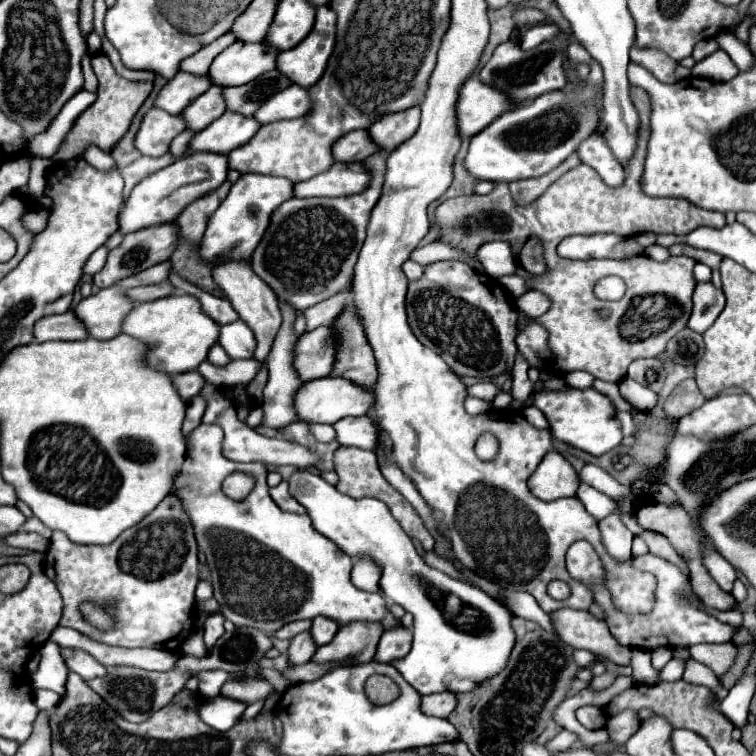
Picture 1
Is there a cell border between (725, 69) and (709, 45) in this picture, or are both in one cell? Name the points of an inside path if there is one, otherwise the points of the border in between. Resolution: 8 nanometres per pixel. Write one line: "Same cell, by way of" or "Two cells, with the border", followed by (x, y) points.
Two cells, with the border (697, 62), (704, 60), (705, 58), (707, 58), (707, 56), (710, 56), (711, 54), (713, 54), (713, 52), (716, 52), (719, 49)

